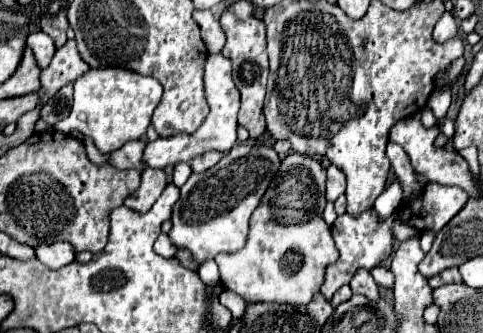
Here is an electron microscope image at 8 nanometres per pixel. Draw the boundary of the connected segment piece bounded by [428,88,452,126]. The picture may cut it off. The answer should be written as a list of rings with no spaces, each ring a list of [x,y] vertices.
[[[442,88],[442,90],[434,90],[430,94],[430,100],[428,100],[428,106],[432,108],[434,116],[438,118],[438,126],[442,124],[442,118],[446,116],[446,110],[450,106],[450,100],[452,100],[452,92],[450,88]]]

